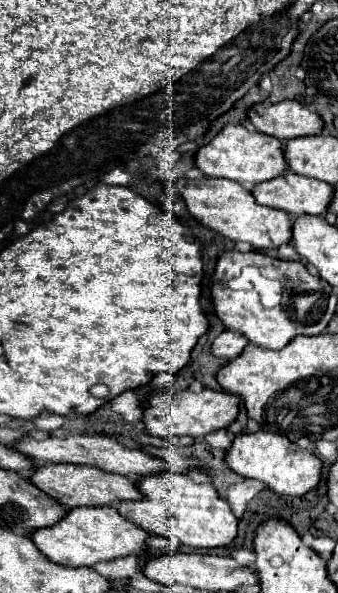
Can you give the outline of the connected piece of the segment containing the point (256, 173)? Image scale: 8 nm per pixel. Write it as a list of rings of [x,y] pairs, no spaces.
[[[226,125],[218,135],[214,135],[214,139],[208,145],[196,151],[194,163],[208,177],[224,177],[240,183],[246,189],[252,189],[256,183],[274,179],[288,169],[282,151],[284,151],[284,141],[272,135],[248,131],[242,125]]]

